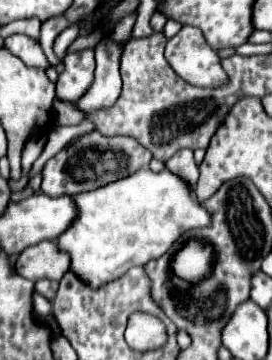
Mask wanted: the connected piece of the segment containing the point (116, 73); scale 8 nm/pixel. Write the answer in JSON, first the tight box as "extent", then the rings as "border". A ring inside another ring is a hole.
{"extent":[76,37,122,111],"border":[[[108,37],[96,45],[96,77],[90,89],[76,101],[78,111],[100,111],[116,103],[122,87],[120,55],[122,47]]]}

